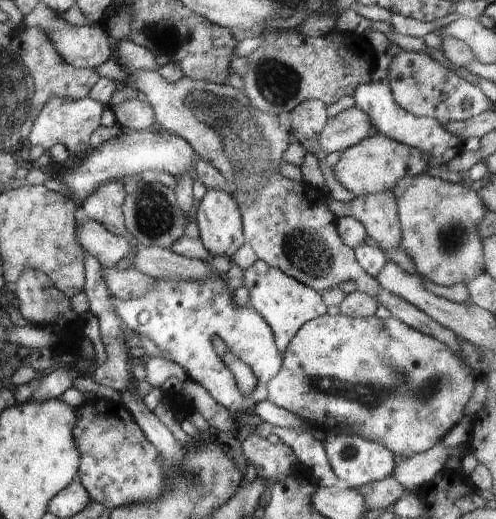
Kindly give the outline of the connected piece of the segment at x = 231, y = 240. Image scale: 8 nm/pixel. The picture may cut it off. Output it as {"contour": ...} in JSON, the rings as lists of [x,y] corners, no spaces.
{"contour":[[[208,190],[200,205],[195,209],[193,216],[199,229],[199,238],[204,247],[209,251],[210,258],[216,255],[232,257],[246,243],[243,232],[241,211],[237,201],[228,193],[222,190]]]}

